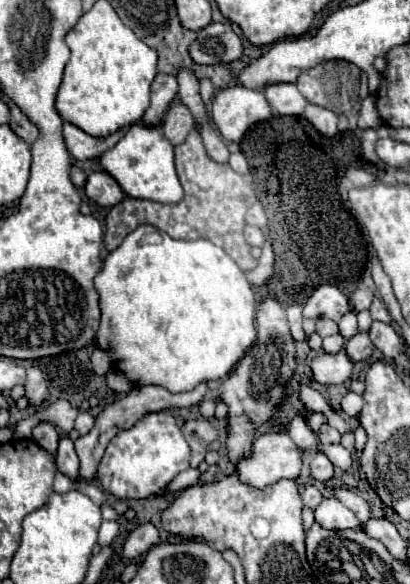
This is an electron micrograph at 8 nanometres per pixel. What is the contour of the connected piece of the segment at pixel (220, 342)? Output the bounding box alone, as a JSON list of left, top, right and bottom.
[95,225,259,393]

